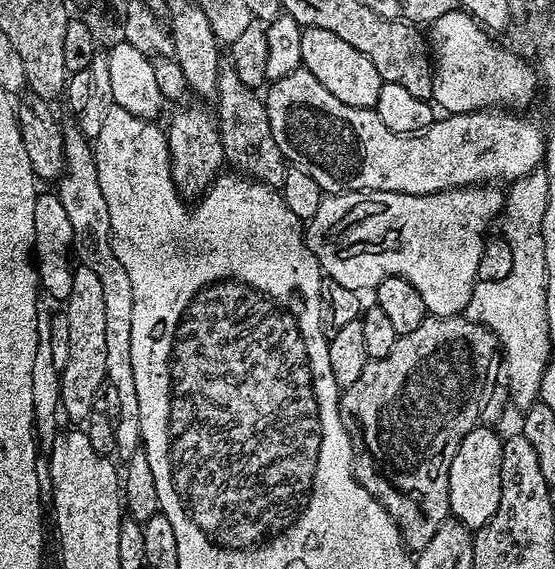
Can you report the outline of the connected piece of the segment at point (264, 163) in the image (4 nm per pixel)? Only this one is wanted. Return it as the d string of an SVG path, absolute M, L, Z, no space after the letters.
M221 58L214 110L220 124L225 164L246 179L253 179L255 183L264 183L267 187L278 189L284 180L284 174L288 172L289 164L282 149L278 149L278 141L274 141L274 132L270 130L270 117L264 99L256 95L259 94L238 78L231 58Z

